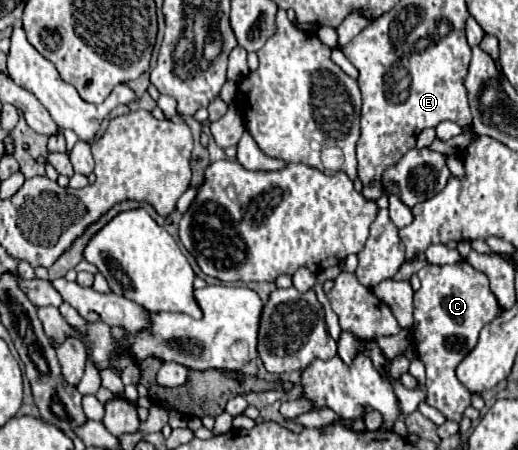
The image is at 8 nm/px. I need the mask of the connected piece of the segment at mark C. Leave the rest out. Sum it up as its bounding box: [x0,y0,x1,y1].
[412,261,500,421]

